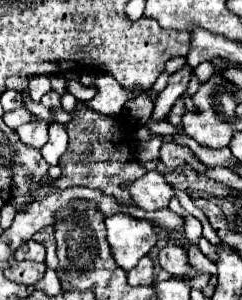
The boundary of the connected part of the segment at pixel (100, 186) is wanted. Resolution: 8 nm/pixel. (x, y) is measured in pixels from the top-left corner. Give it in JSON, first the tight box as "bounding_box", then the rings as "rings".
{"bounding_box":[54,104,146,204],"rings":[[[78,104],[78,108],[72,112],[72,122],[66,126],[70,144],[64,156],[60,158],[62,176],[54,182],[58,188],[70,188],[70,186],[86,186],[92,190],[100,190],[104,194],[112,194],[124,204],[130,202],[130,194],[120,188],[122,182],[136,180],[138,176],[146,174],[146,168],[138,164],[138,148],[134,138],[134,124],[128,124],[130,120],[126,114],[120,116],[104,116],[98,114],[84,104]]]}

